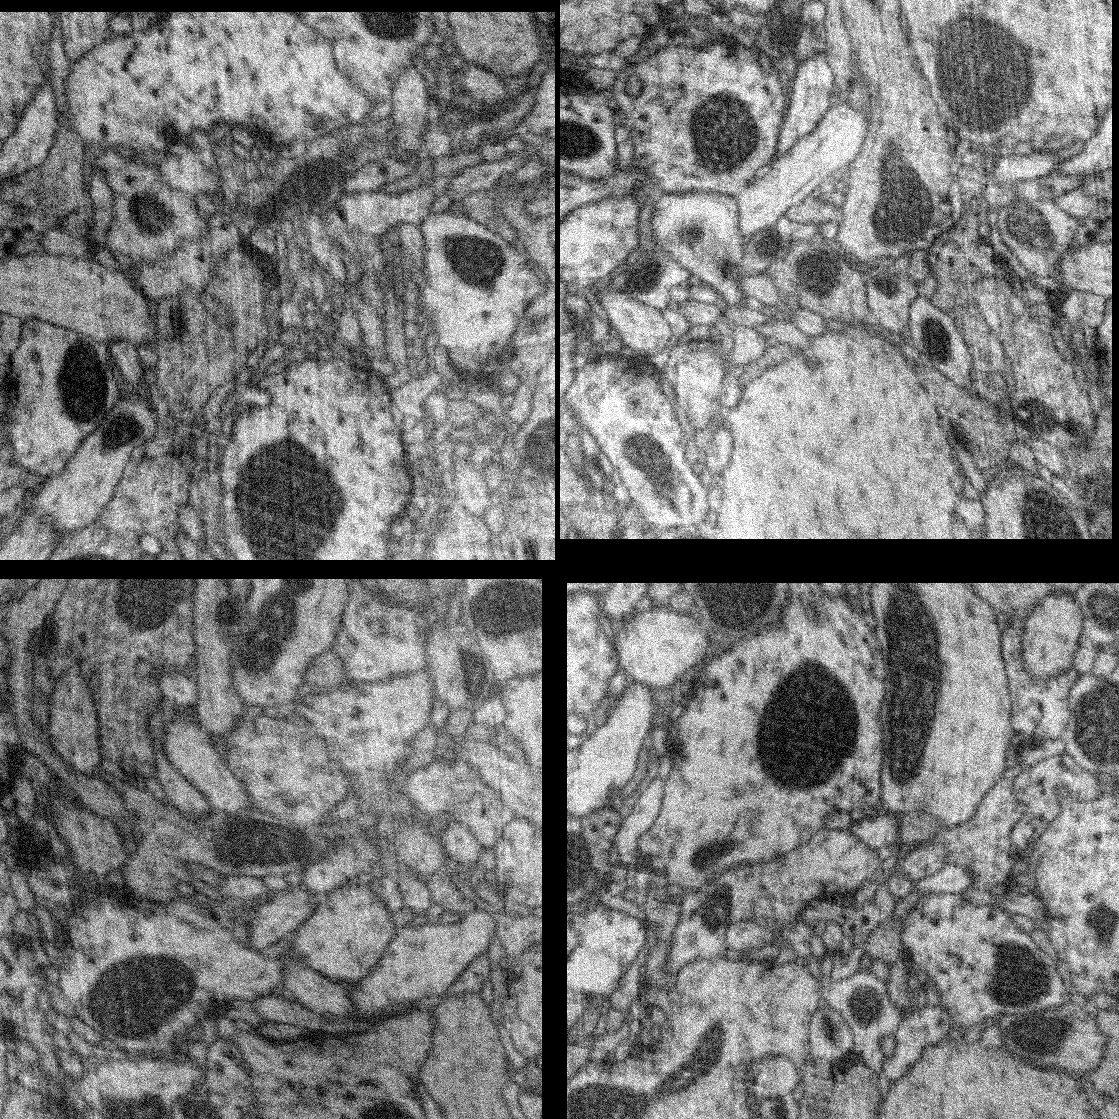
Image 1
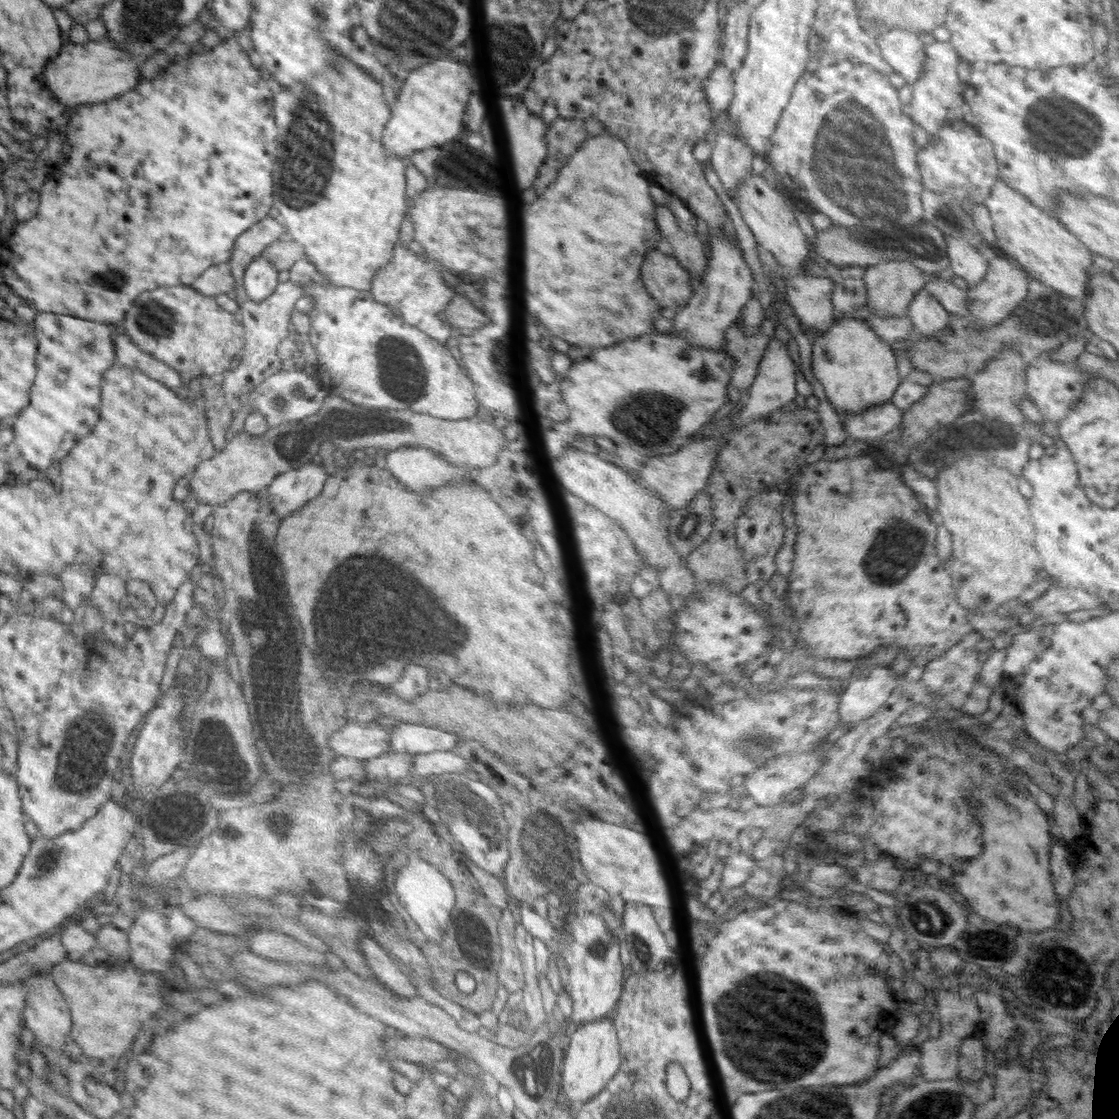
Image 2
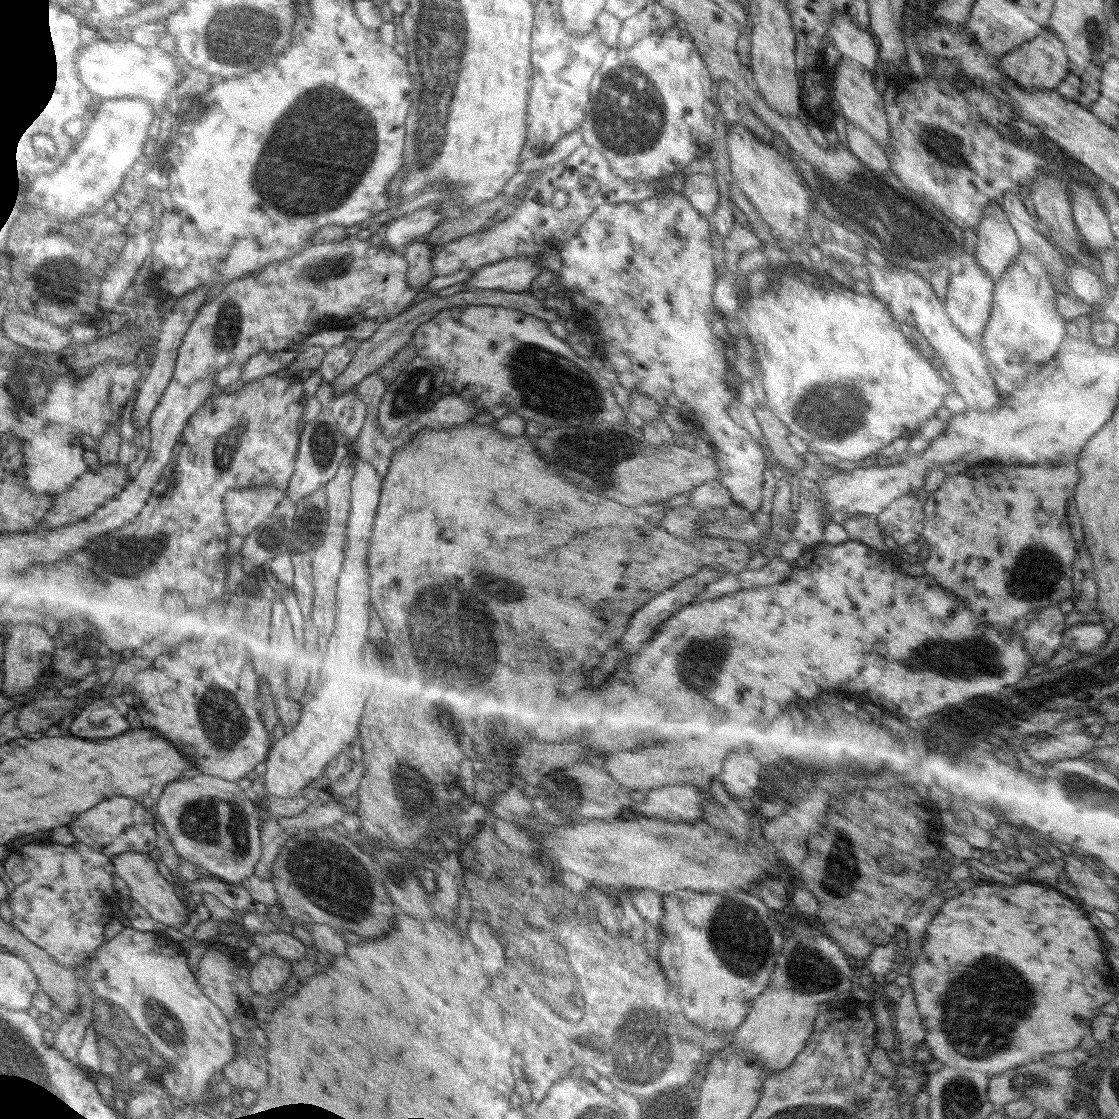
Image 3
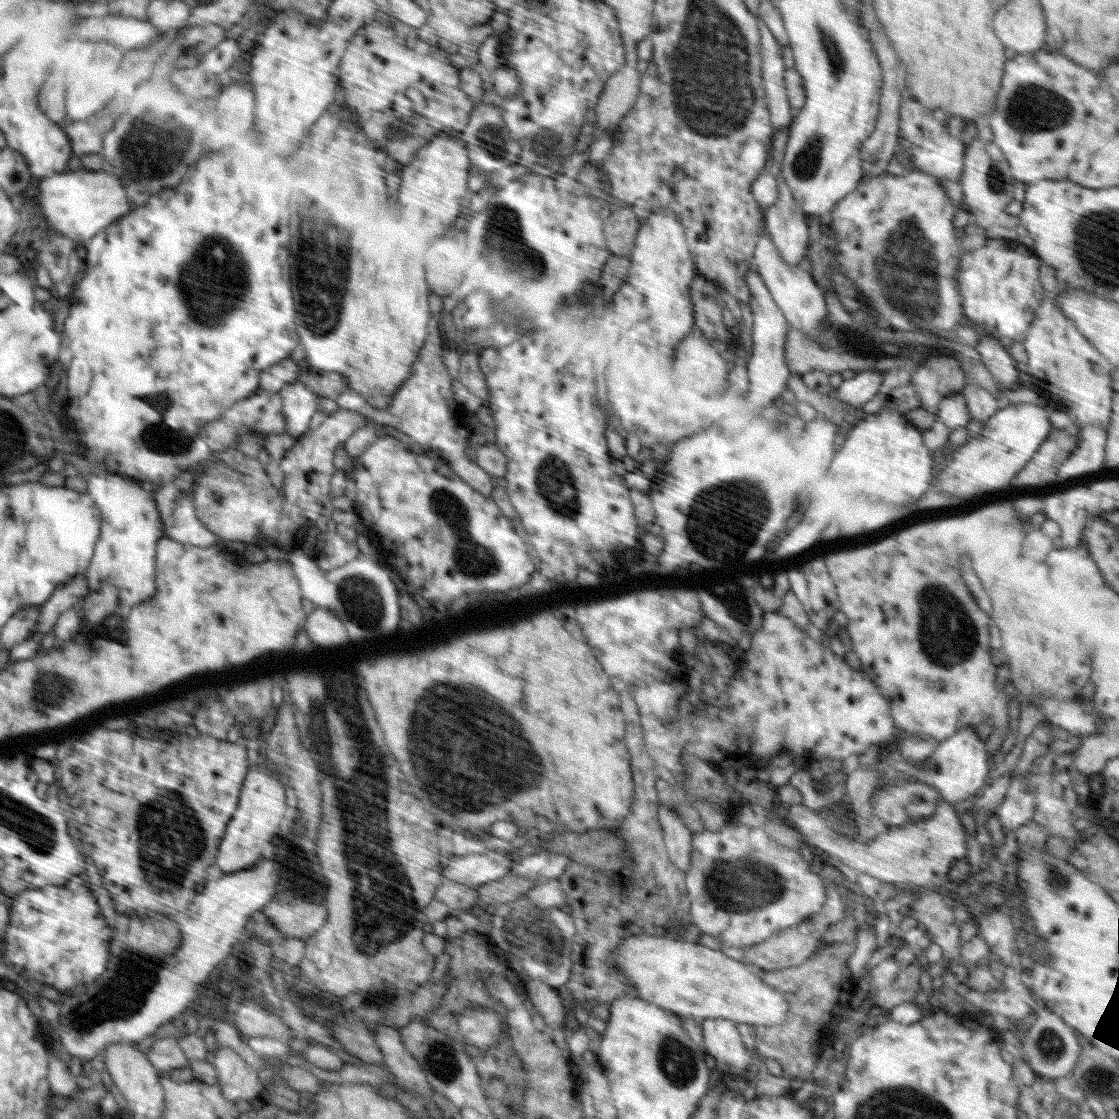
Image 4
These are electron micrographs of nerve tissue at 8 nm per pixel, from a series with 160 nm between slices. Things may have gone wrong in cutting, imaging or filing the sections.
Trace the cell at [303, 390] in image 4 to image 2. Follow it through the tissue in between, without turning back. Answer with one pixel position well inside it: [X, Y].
[261, 281]

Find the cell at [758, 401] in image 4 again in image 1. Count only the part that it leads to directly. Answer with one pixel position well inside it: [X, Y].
[187, 798]

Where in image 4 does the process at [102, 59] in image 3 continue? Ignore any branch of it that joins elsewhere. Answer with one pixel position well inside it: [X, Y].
[79, 204]

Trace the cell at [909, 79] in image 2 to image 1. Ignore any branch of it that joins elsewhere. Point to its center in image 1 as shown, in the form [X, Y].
[382, 640]

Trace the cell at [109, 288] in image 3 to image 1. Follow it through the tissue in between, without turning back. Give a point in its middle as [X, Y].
[641, 820]

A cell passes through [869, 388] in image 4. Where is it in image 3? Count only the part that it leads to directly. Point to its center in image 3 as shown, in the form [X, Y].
[997, 240]

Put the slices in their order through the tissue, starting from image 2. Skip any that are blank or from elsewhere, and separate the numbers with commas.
2, 4, 1, 3

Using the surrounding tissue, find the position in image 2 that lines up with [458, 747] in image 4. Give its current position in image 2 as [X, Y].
[365, 614]

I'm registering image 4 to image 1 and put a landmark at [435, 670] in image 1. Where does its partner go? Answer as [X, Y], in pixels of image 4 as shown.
[960, 158]

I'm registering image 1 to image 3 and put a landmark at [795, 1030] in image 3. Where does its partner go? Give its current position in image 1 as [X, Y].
[108, 480]

